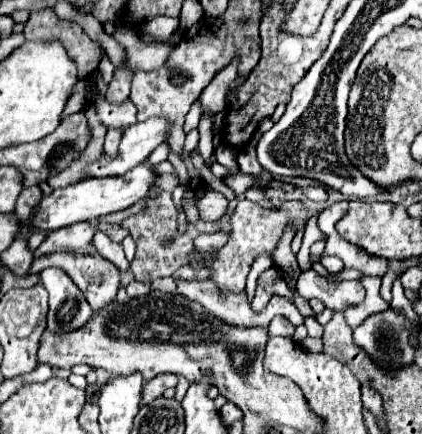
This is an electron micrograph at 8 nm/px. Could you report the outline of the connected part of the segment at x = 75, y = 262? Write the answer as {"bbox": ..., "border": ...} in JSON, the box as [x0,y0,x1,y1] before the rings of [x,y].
{"bbox":[29,251,121,311],"border":[[[69,251],[51,253],[51,255],[47,255],[47,257],[35,259],[29,271],[31,271],[31,273],[39,273],[39,271],[43,271],[45,267],[59,267],[59,269],[63,269],[63,271],[73,279],[73,283],[83,291],[83,295],[85,295],[85,299],[89,301],[89,305],[93,307],[93,311],[105,309],[105,305],[109,305],[109,303],[117,297],[117,291],[119,291],[119,287],[121,287],[119,269],[117,269],[111,261],[107,261],[107,259],[99,257],[99,255],[79,255],[79,253],[69,253]]]}

